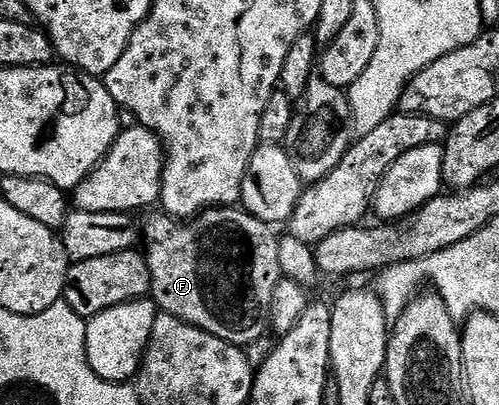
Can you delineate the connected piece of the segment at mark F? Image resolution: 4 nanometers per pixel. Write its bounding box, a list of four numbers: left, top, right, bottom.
[141,207,281,347]

